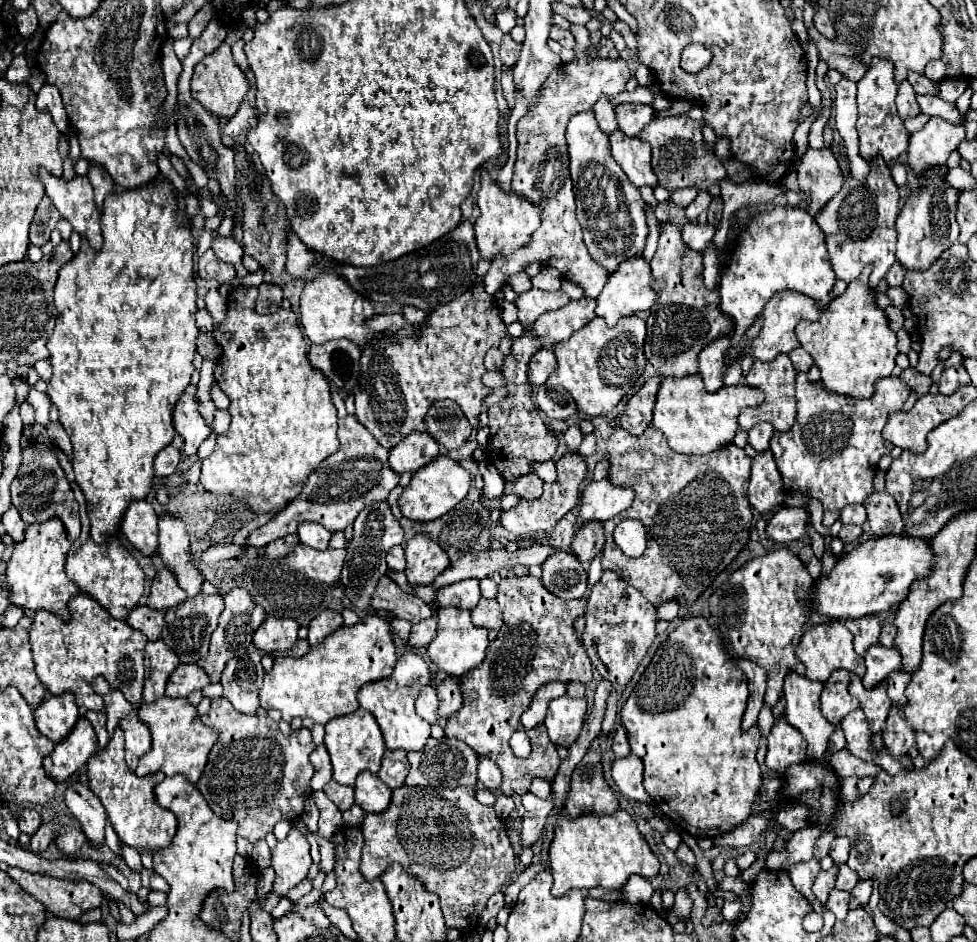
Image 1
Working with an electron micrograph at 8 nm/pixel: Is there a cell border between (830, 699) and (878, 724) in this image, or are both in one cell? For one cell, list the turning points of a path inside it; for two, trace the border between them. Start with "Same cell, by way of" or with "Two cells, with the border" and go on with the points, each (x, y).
Two cells, with the border (850, 673), (850, 684), (848, 687), (849, 694), (851, 694), (851, 696), (854, 696), (858, 700), (858, 703), (860, 703), (860, 708)

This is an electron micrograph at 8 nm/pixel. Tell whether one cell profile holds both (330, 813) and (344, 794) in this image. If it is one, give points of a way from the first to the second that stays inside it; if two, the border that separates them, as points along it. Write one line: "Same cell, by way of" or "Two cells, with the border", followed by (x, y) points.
Two cells, with the border (323, 789), (327, 798), (342, 813)

